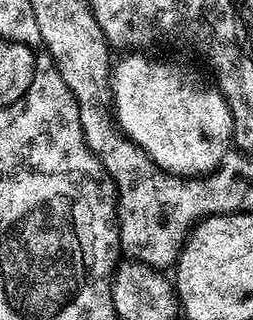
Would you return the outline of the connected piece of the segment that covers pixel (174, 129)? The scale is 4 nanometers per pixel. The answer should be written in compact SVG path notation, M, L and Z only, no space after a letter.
M143 51L128 52L131 53L128 57L116 60L109 73L116 126L134 145L140 145L166 173L175 173L179 177L201 177L204 173L212 173L232 148L235 137L235 124L227 98L210 80L207 82L198 77L193 70L139 52Z

